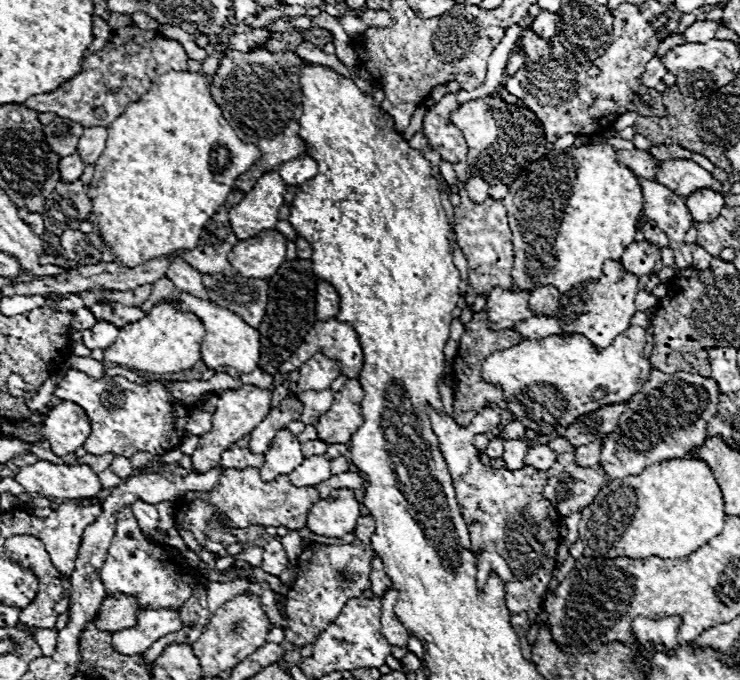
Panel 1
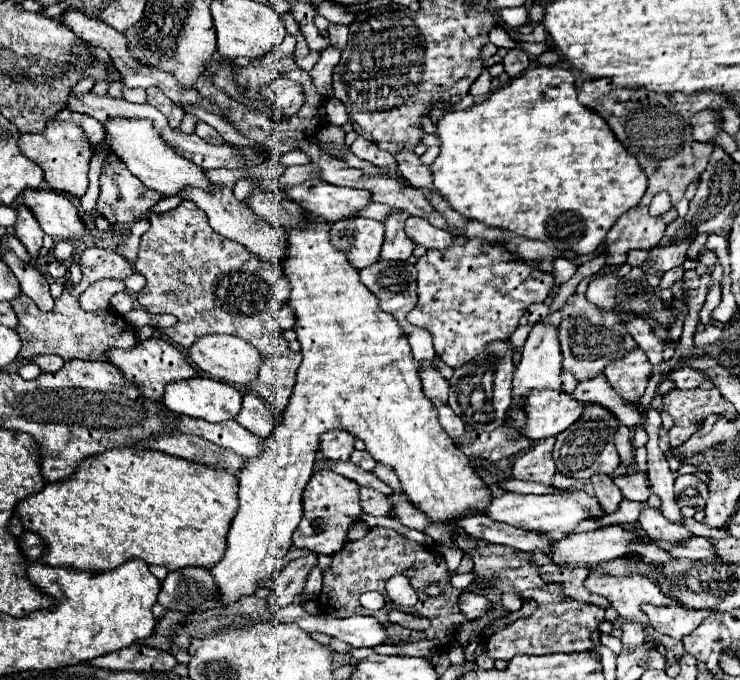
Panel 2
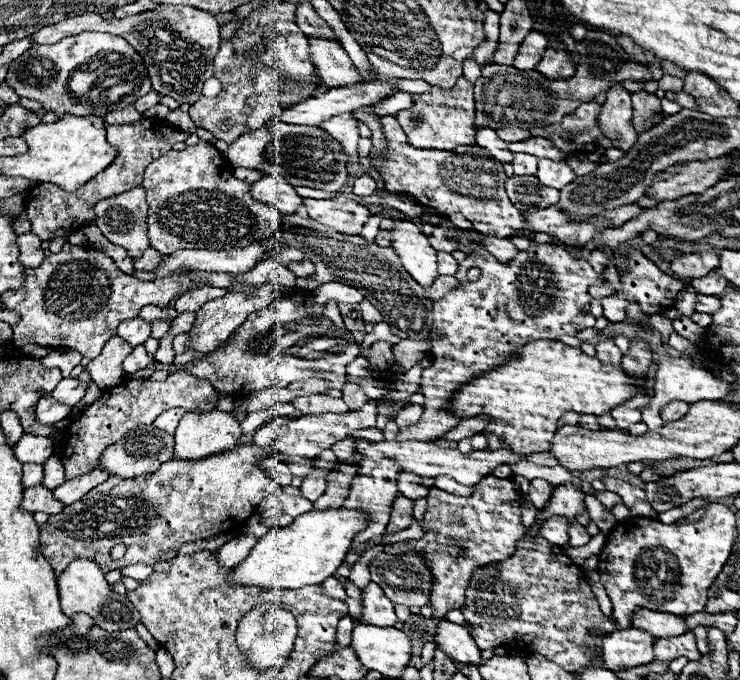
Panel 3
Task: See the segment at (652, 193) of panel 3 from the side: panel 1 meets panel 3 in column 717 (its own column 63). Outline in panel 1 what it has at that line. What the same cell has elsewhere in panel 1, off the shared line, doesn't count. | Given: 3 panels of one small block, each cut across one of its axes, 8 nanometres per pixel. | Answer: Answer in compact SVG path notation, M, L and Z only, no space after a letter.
M78 152L68 156L68 158L60 158L60 180L62 182L74 182L82 176L84 170L84 162L80 160Z

